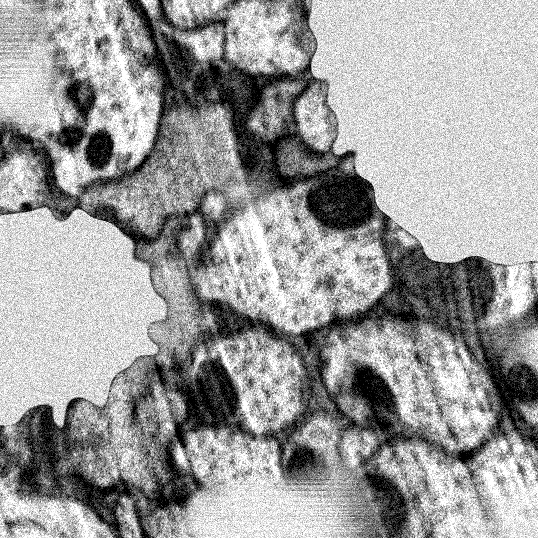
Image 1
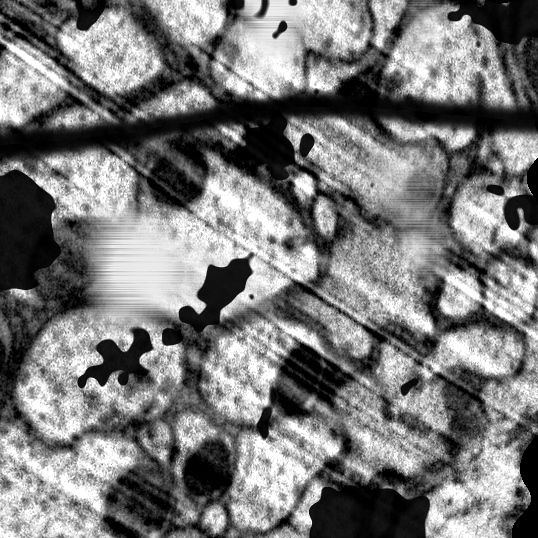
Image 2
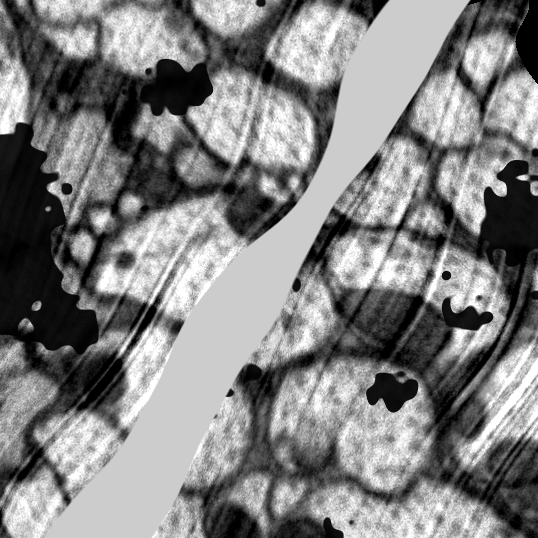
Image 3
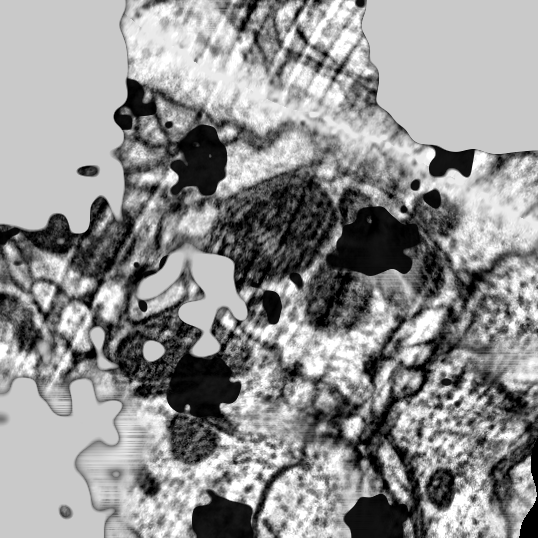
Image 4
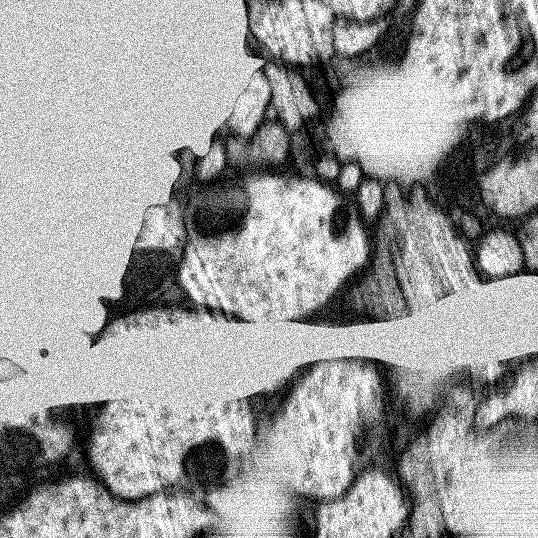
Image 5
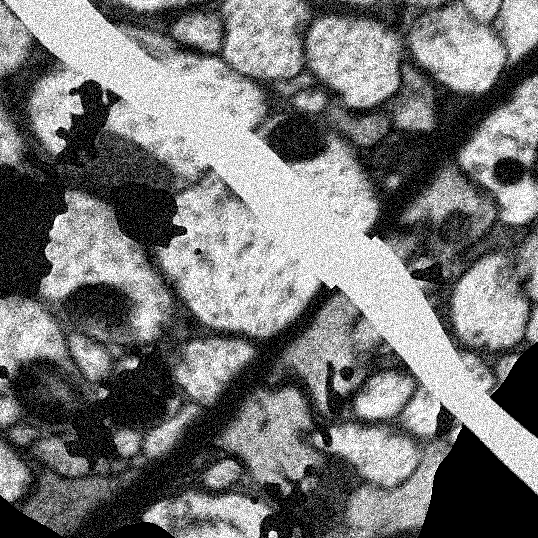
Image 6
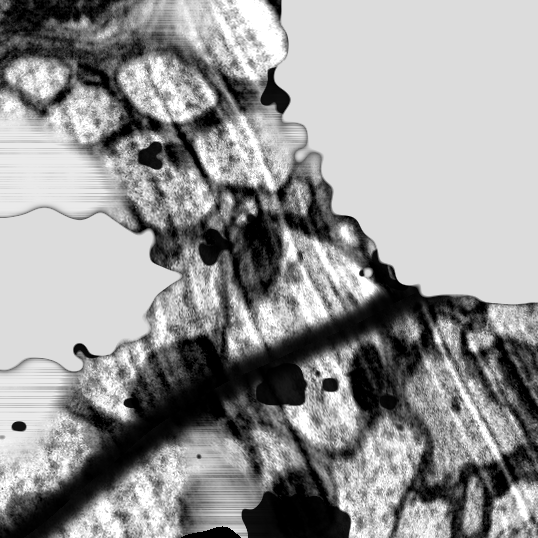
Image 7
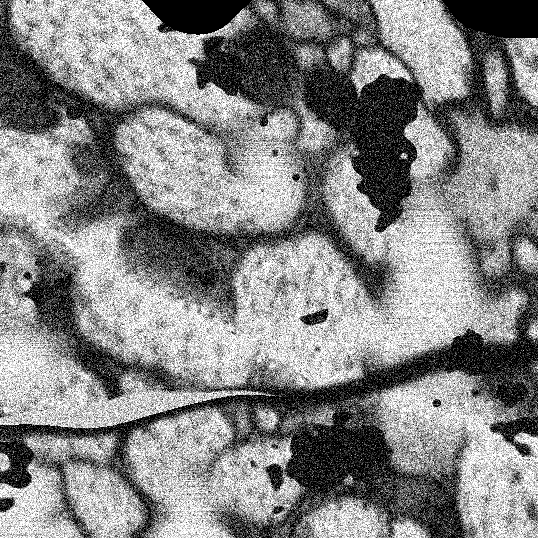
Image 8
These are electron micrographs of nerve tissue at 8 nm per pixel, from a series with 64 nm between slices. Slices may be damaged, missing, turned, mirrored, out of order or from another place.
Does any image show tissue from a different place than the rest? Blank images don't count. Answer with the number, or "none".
4

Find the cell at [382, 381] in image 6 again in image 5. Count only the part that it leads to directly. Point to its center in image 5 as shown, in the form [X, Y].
[500, 252]

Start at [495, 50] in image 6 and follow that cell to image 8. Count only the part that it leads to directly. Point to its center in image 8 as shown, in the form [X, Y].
[350, 534]

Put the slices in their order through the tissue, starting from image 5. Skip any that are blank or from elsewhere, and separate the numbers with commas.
5, 8, 7, 3, 2, 1, 6

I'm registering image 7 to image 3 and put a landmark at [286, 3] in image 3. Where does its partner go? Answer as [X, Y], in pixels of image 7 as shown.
[189, 48]

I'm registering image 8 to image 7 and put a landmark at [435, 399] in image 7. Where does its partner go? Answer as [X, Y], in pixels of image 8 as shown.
[474, 195]

